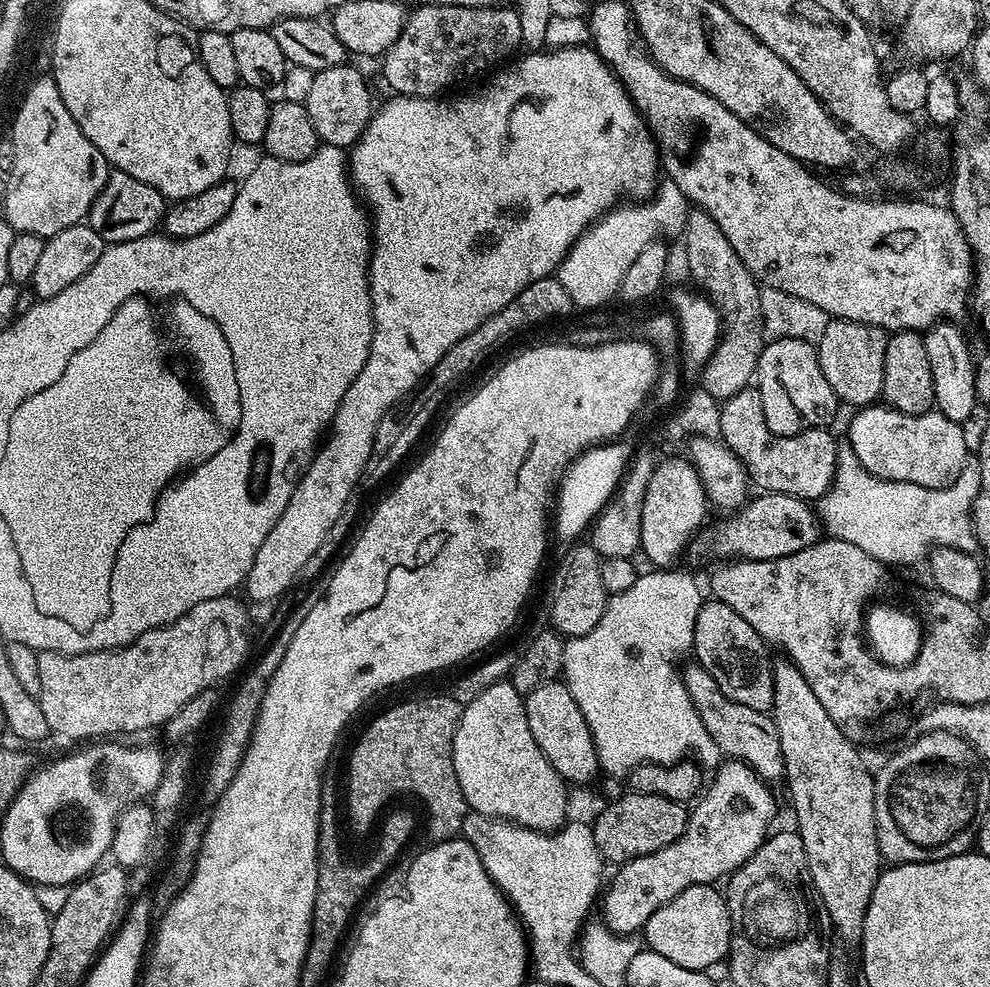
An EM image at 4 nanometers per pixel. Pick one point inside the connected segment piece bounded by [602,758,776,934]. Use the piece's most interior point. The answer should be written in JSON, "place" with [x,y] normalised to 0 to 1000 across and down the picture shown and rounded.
{"place":[736,833]}

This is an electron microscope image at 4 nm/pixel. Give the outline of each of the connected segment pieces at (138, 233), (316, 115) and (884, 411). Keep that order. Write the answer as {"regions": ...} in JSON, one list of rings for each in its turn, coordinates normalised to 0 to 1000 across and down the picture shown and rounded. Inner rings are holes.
{"regions":[[[[110,173],[107,188],[91,209],[87,225],[105,242],[106,248],[131,245],[135,241],[153,239],[163,230],[168,214],[168,201],[156,188],[139,184],[126,174]]],[[[348,63],[319,74],[313,95],[309,95],[306,103],[307,110],[313,116],[313,124],[317,124],[320,143],[332,150],[355,151],[376,123],[376,93],[367,75],[354,66]]],[[[886,407],[880,411],[873,411],[869,417],[857,430],[856,453],[863,456],[867,468],[879,480],[883,480],[892,486],[906,486],[907,488],[919,488],[923,492],[935,492],[936,494],[957,494],[972,480],[972,476],[980,469],[978,462],[978,446],[974,443],[974,434],[971,431],[960,428],[949,417],[944,415],[933,417],[930,421],[908,417],[906,413],[898,413],[892,408]]]]}

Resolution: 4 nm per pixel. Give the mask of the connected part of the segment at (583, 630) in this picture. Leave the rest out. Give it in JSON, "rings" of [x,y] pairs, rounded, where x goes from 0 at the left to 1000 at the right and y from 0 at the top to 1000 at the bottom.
{"rings":[[[594,549],[581,550],[568,563],[558,588],[558,613],[554,616],[557,635],[570,646],[591,644],[604,634],[616,607],[608,592],[608,565]]]}

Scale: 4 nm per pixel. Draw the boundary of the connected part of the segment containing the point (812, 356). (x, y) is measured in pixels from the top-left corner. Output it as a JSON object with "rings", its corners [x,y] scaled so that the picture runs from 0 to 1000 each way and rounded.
{"rings":[[[802,341],[777,343],[766,363],[762,389],[768,395],[774,432],[787,442],[831,434],[839,431],[844,421],[844,400],[842,395],[838,395],[838,387],[834,387],[834,379],[830,379],[823,352],[814,345]]]}

